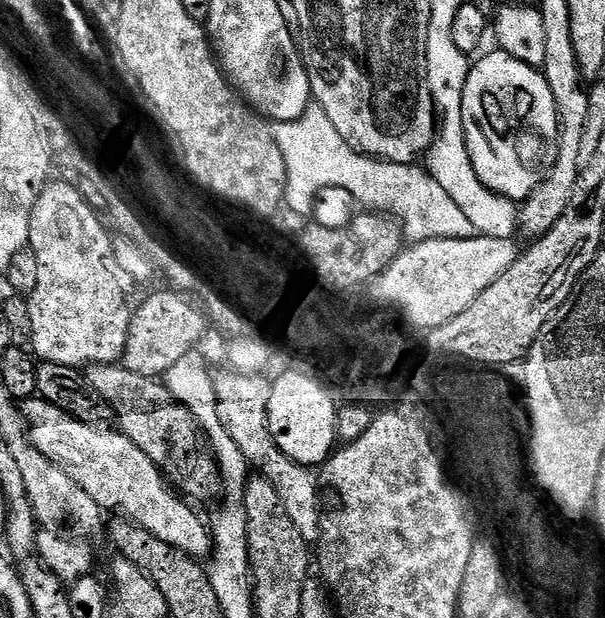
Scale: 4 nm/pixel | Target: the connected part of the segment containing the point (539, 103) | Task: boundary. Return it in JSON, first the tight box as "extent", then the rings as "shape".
{"extent":[462,50,560,200],"shape":[[[493,50],[471,65],[462,94],[462,126],[478,178],[507,200],[527,200],[555,161],[560,123],[543,71],[502,51]]]}

